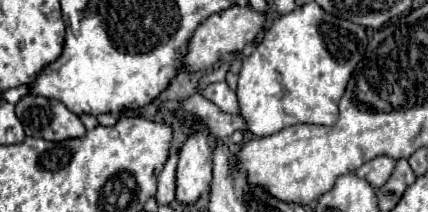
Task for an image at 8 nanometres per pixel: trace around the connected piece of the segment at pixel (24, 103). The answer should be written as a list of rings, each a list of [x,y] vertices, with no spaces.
[[[26,94],[18,100],[16,118],[22,122],[26,136],[36,136],[52,142],[86,134],[80,118],[62,102],[36,94]]]

